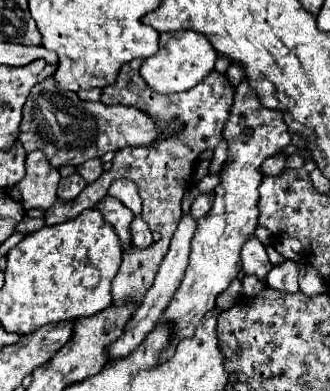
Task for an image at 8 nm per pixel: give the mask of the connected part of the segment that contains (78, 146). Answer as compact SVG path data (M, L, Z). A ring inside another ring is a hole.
M54 78L36 84L24 104L20 124L20 142L26 152L42 150L54 168L80 166L90 158L102 158L106 152L122 150L124 146L150 146L156 138L180 136L182 122L156 122L150 114L132 106L104 106L102 102L82 102L74 92L58 88Z

